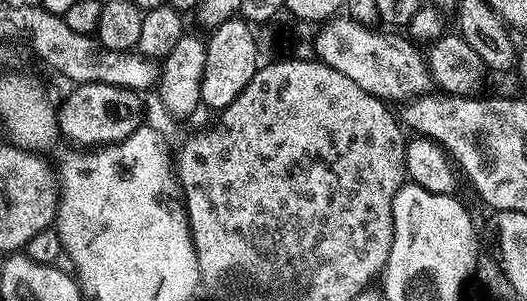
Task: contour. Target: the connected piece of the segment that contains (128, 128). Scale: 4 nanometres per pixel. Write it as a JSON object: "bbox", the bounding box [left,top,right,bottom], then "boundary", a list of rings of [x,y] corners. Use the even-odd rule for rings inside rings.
{"bbox":[57,83,143,149],"boundary":[[[79,83],[74,92],[57,108],[58,129],[61,138],[79,143],[82,149],[99,149],[127,139],[138,127],[143,126],[143,96],[128,88],[100,83]]]}

